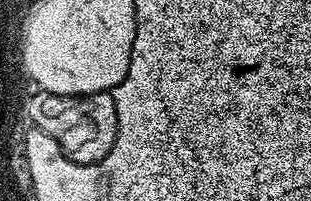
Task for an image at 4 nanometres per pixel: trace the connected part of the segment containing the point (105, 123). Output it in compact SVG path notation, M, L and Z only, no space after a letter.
M35 91L27 101L27 117L34 128L57 143L63 156L78 165L96 165L109 155L117 139L117 107L111 93L57 95Z

